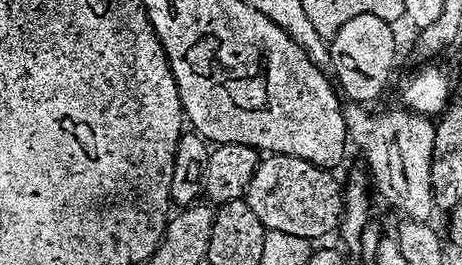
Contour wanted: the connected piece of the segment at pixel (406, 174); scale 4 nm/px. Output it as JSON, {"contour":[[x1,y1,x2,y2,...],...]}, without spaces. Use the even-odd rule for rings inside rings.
{"contour":[[400,110,390,120,377,120,369,128,363,144,369,154,368,175,375,185,375,192,382,196,402,217,416,221,428,221,435,212,431,190,431,158,433,157,432,119,418,116,408,110]]}

